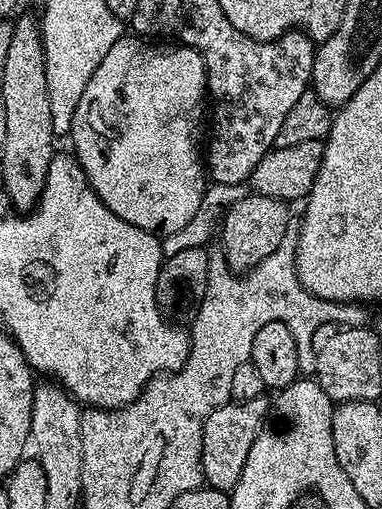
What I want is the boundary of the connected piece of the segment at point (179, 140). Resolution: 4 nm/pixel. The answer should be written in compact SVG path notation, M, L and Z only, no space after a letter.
M124 35L101 58L101 66L93 70L93 78L89 78L89 86L85 86L85 94L77 102L77 110L73 114L73 122L69 133L69 141L75 147L73 151L74 159L85 177L86 183L99 195L99 201L105 205L117 218L129 222L138 228L144 228L147 232L156 234L166 234L175 232L181 226L185 226L199 212L199 203L203 200L205 191L205 168L201 163L201 146L199 150L199 140L195 135L199 132L199 119L203 116L203 98L208 95L208 80L206 63L203 55L197 49L184 46L172 46L167 42L148 42L143 38L136 38L134 35Z

